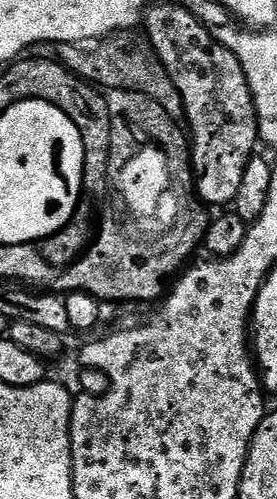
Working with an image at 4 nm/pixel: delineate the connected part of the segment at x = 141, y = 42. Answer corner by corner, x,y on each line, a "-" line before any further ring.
142,31
112,32
102,40
82,40
76,44
61,44
58,45
57,56
62,65
74,76
86,80
92,86
98,86
100,89
103,87
103,90
116,88
145,94
145,98
153,98
157,106
165,106
165,110
174,120
182,121
187,115
181,90
177,90
173,78
169,78
161,58
157,58
151,41

